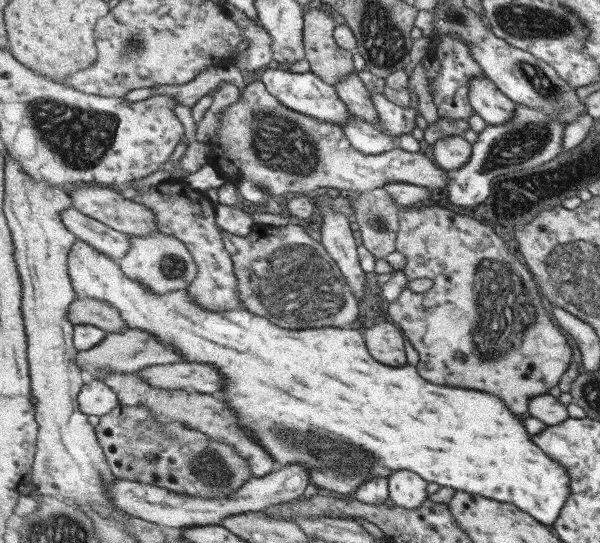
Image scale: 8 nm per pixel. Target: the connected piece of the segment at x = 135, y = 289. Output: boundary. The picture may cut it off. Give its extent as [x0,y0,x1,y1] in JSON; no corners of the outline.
[69,239,571,526]

